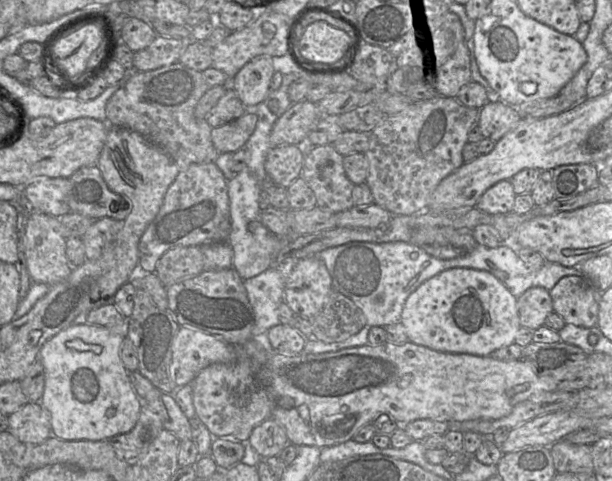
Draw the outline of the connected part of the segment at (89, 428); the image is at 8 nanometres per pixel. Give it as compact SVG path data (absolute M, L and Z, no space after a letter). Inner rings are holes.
M71 324L42 346L38 360L45 372L45 383L40 404L50 415L51 433L66 441L103 441L131 431L139 417L143 401L137 396L120 358L120 348L125 340L120 330L111 330L89 324Z

